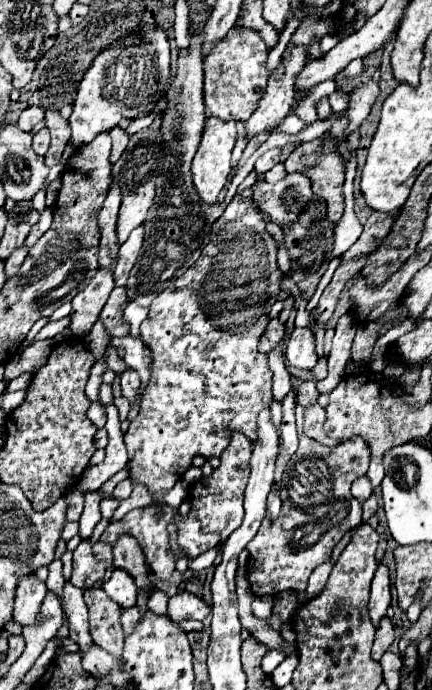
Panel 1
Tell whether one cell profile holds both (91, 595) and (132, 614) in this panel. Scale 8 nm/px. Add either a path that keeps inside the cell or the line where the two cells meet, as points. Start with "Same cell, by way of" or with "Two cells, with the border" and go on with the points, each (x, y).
Two cells, with the border (123, 609), (120, 614), (120, 622), (123, 631), (126, 634)

